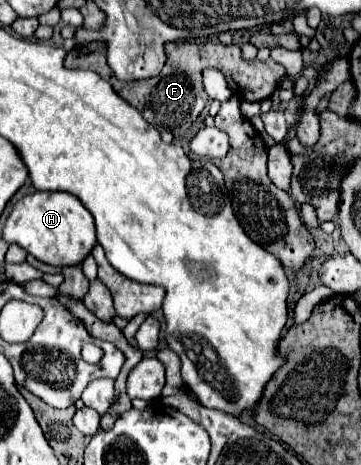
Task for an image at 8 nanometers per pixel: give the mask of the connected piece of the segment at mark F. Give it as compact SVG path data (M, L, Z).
M180 41L180 43L168 43L166 53L168 53L168 61L156 79L134 81L134 83L124 83L124 85L106 67L108 65L106 63L106 47L102 43L76 45L72 51L68 51L64 65L68 69L98 71L112 83L114 91L122 99L136 105L136 109L142 113L142 117L148 123L152 123L158 131L172 131L174 135L176 133L182 135L198 119L200 111L204 109L204 105L208 101L208 95L202 87L202 69L204 67L220 69L226 75L232 93L246 101L264 101L264 99L272 97L272 93L278 87L278 79L282 79L286 75L284 67L274 63L272 59L244 61L240 57L238 45L222 45L222 43L212 43L212 41L204 41L204 43L202 41Z

